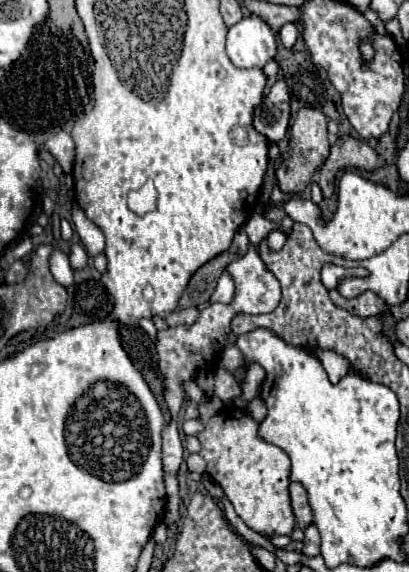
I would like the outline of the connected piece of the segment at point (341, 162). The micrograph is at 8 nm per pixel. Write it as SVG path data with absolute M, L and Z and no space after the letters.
M340 136L336 144L330 148L330 156L322 164L318 172L318 186L322 188L324 198L332 198L334 194L334 176L336 170L342 168L362 168L374 170L376 168L376 152L366 140L358 140L352 136Z

